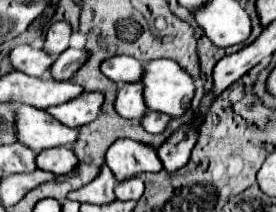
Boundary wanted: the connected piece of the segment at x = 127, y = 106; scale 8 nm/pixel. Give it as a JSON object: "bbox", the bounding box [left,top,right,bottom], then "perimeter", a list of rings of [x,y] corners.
{"bbox":[116,82,148,120],"perimeter":[[[134,82],[134,84],[128,84],[128,86],[122,86],[118,90],[118,96],[116,96],[116,110],[120,112],[120,116],[128,118],[128,120],[142,120],[148,112],[146,108],[146,102],[144,102],[144,94],[142,94],[142,84],[140,82]]]}

